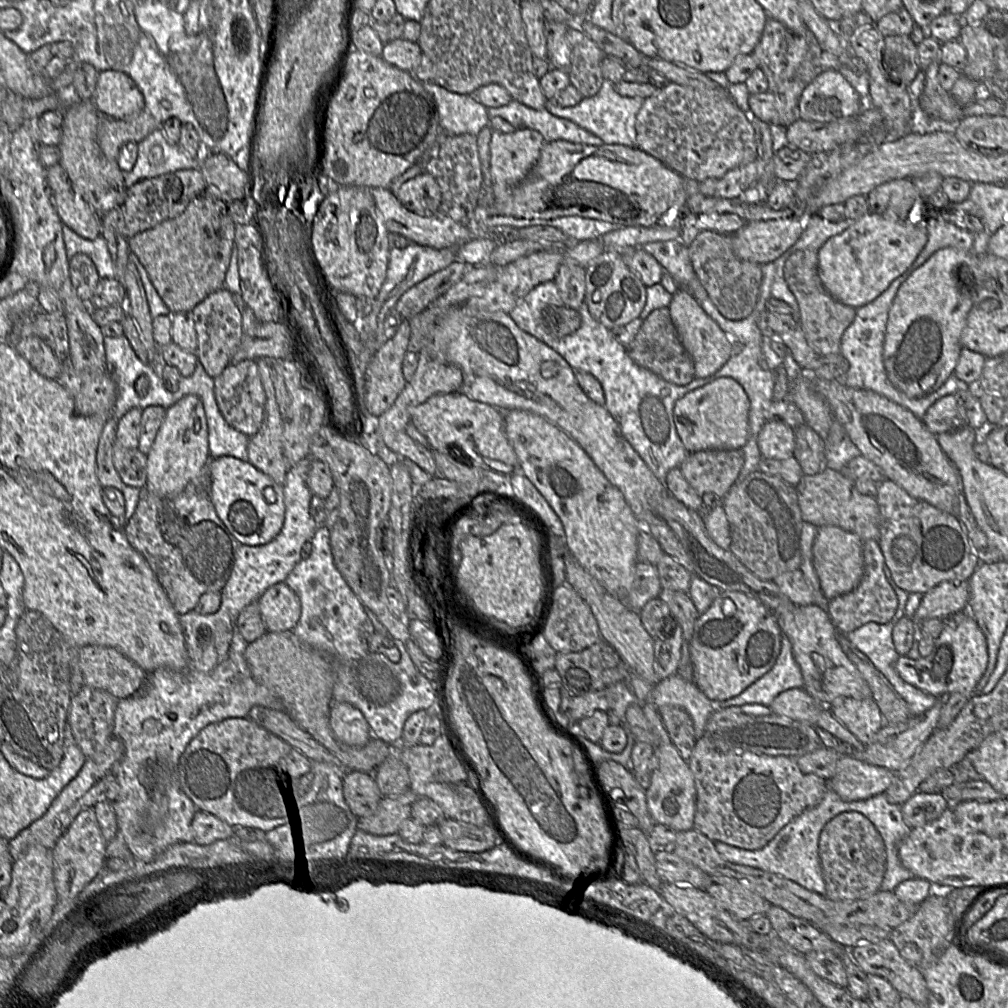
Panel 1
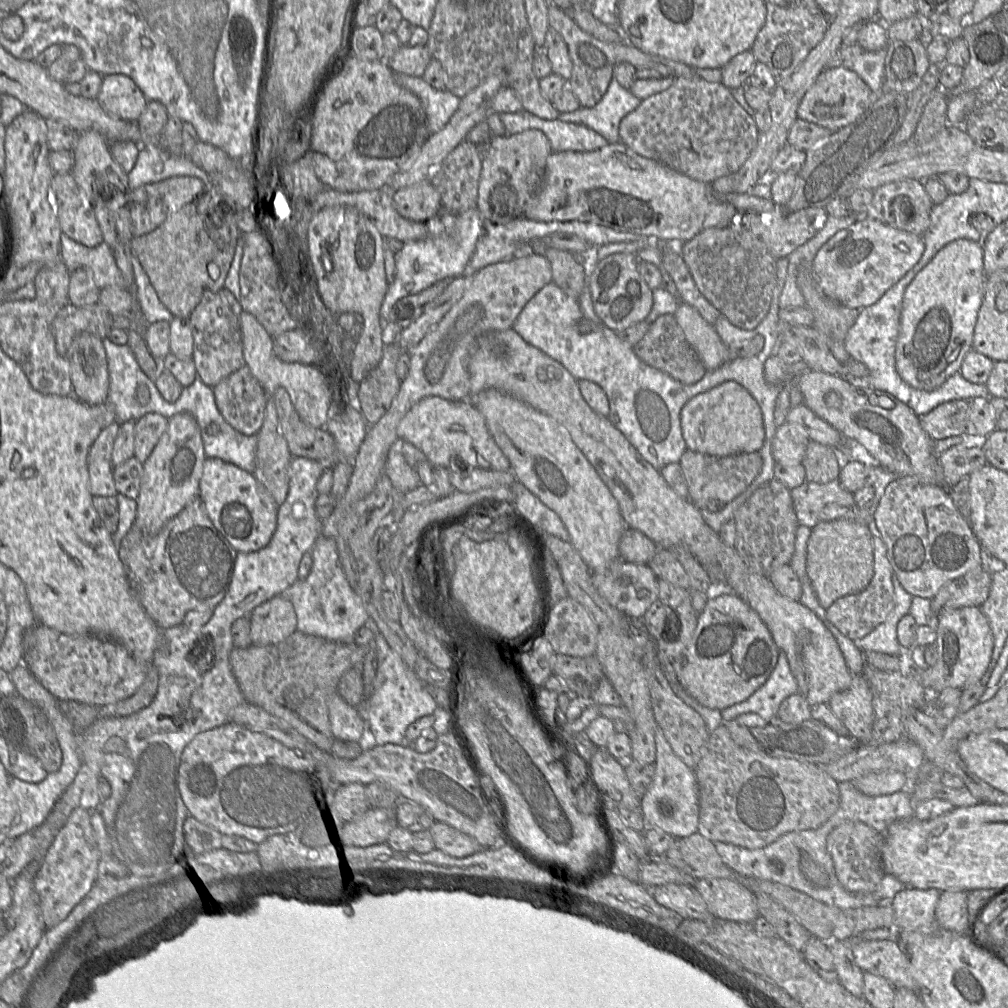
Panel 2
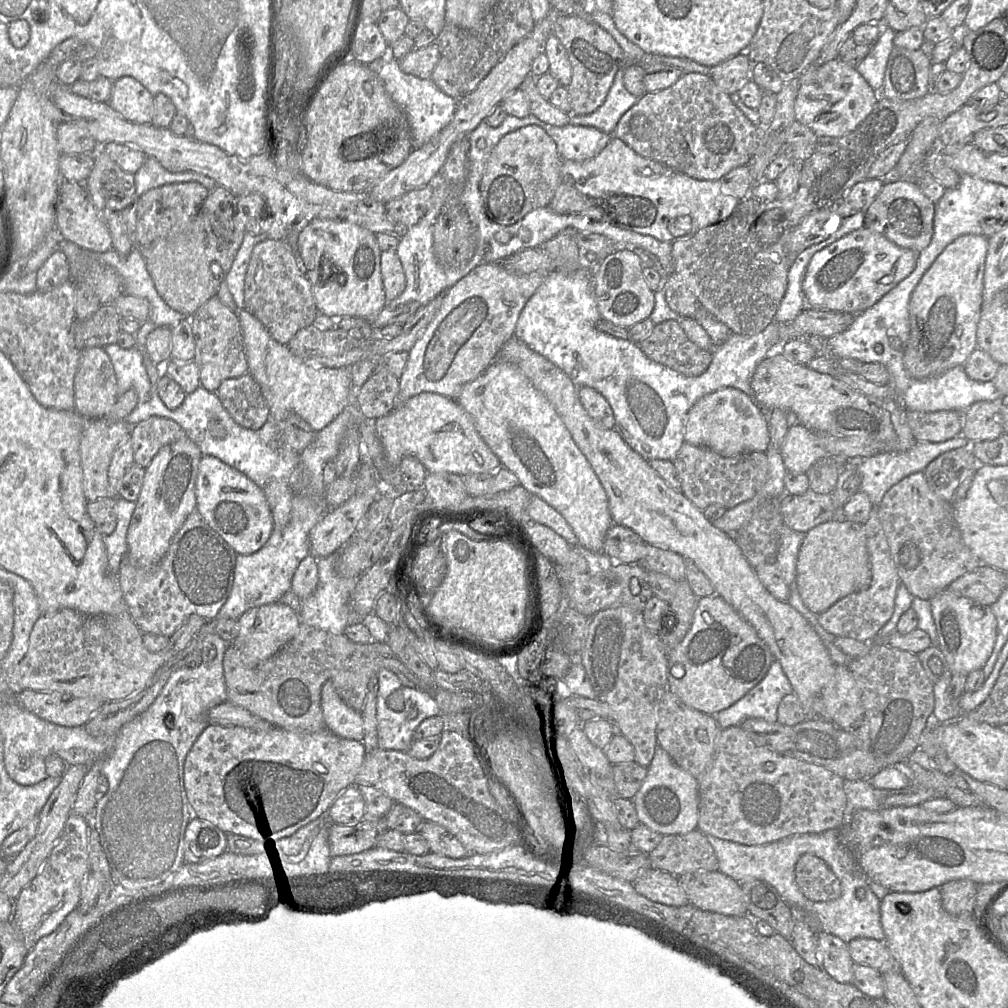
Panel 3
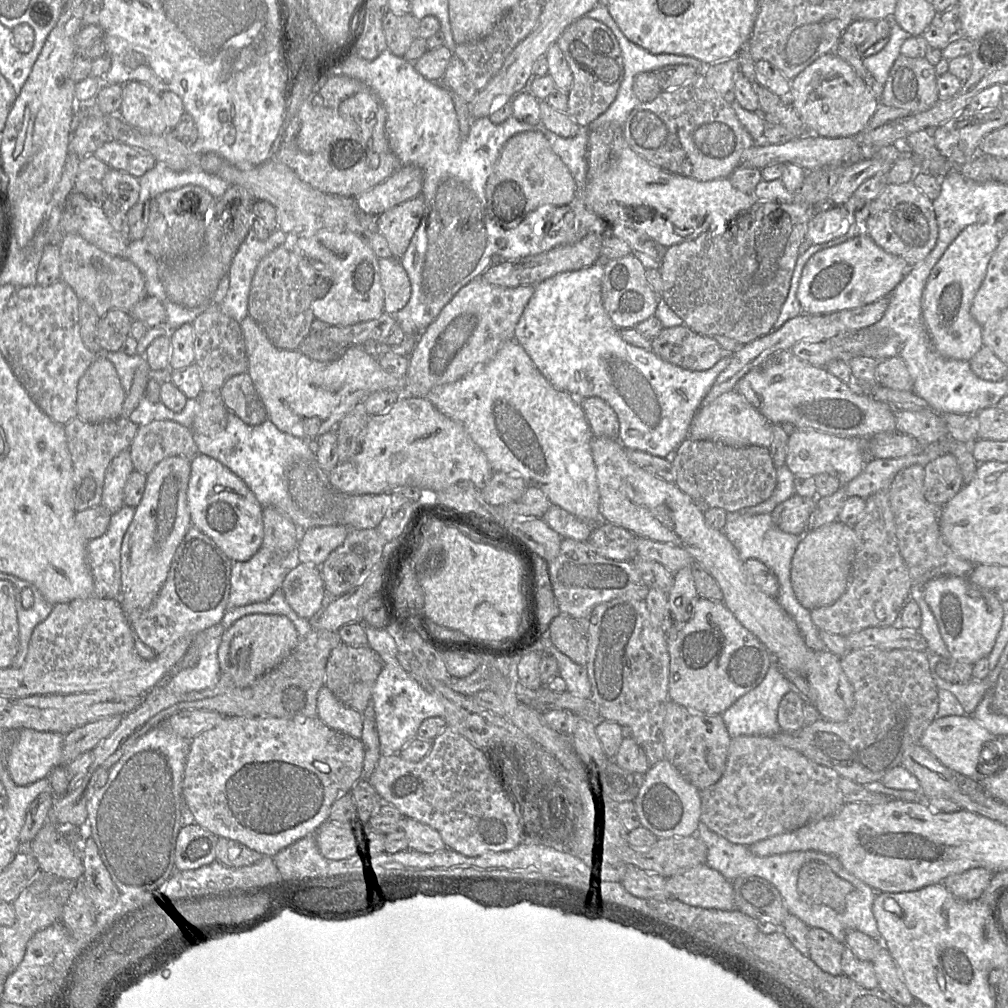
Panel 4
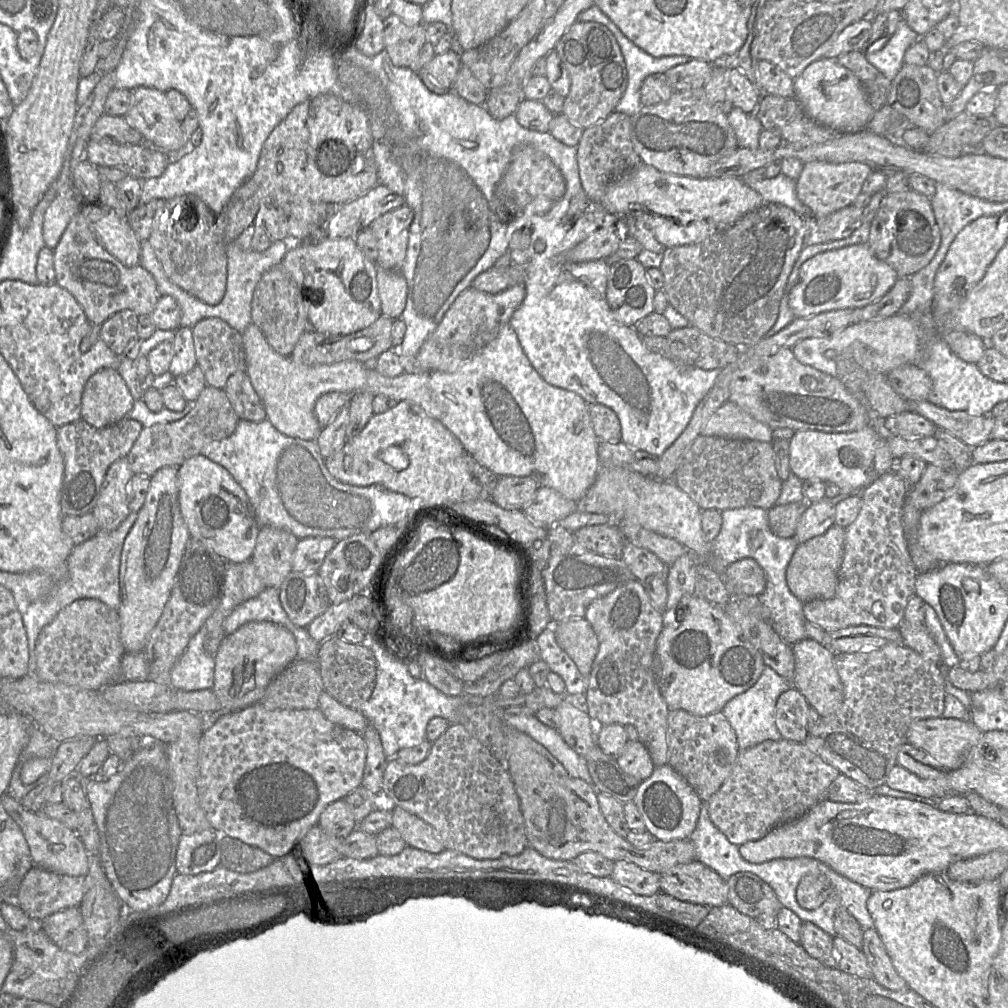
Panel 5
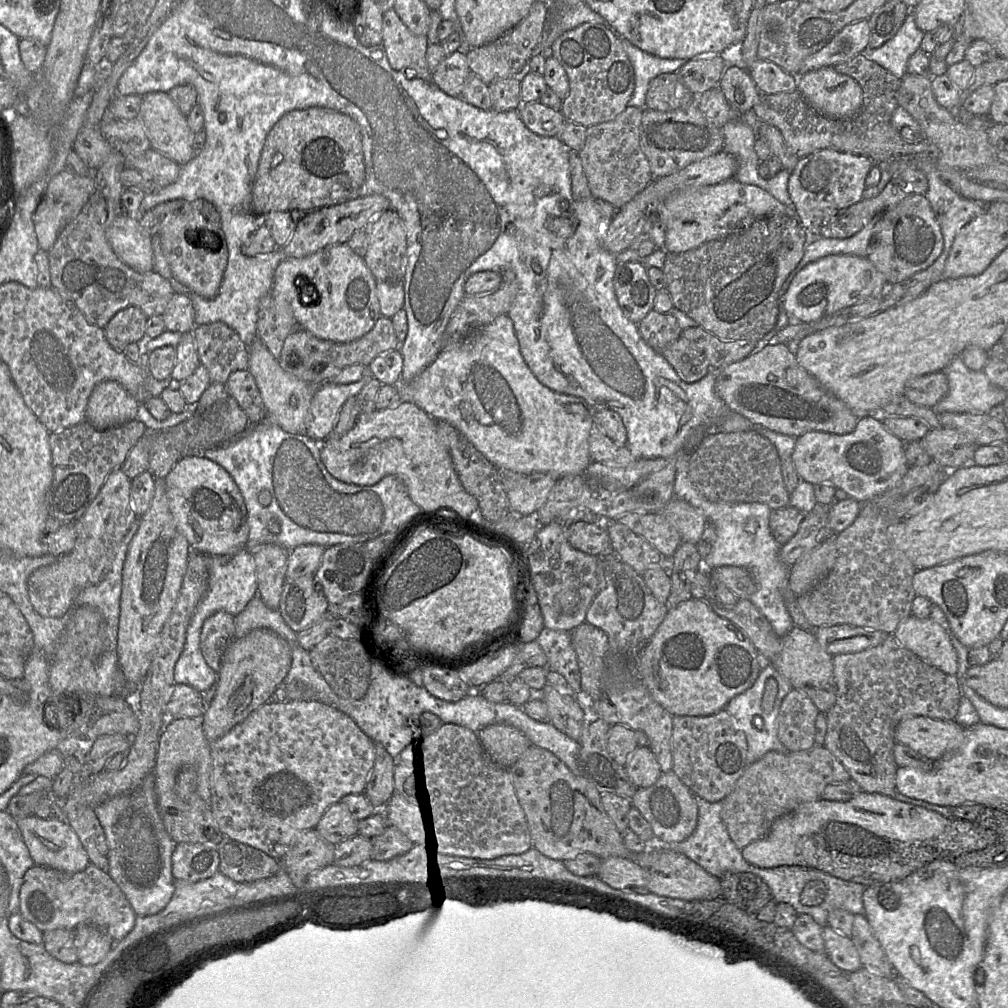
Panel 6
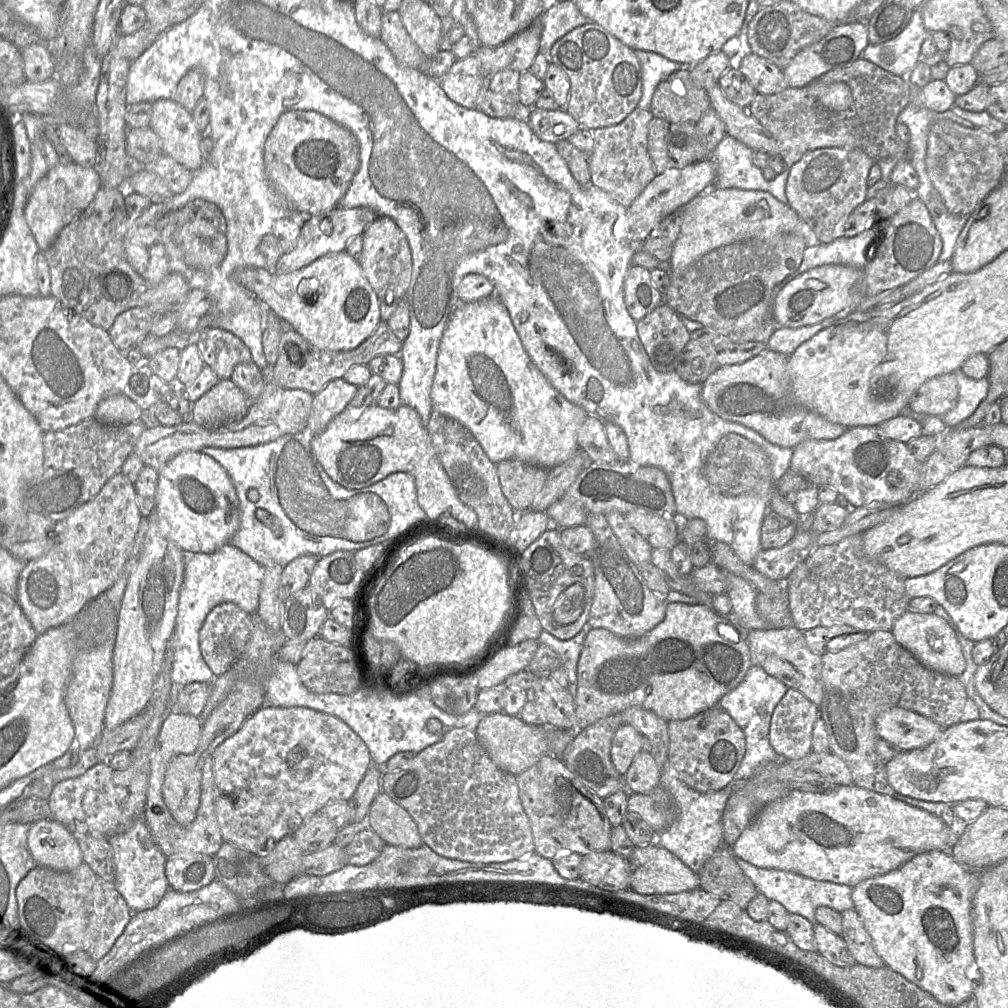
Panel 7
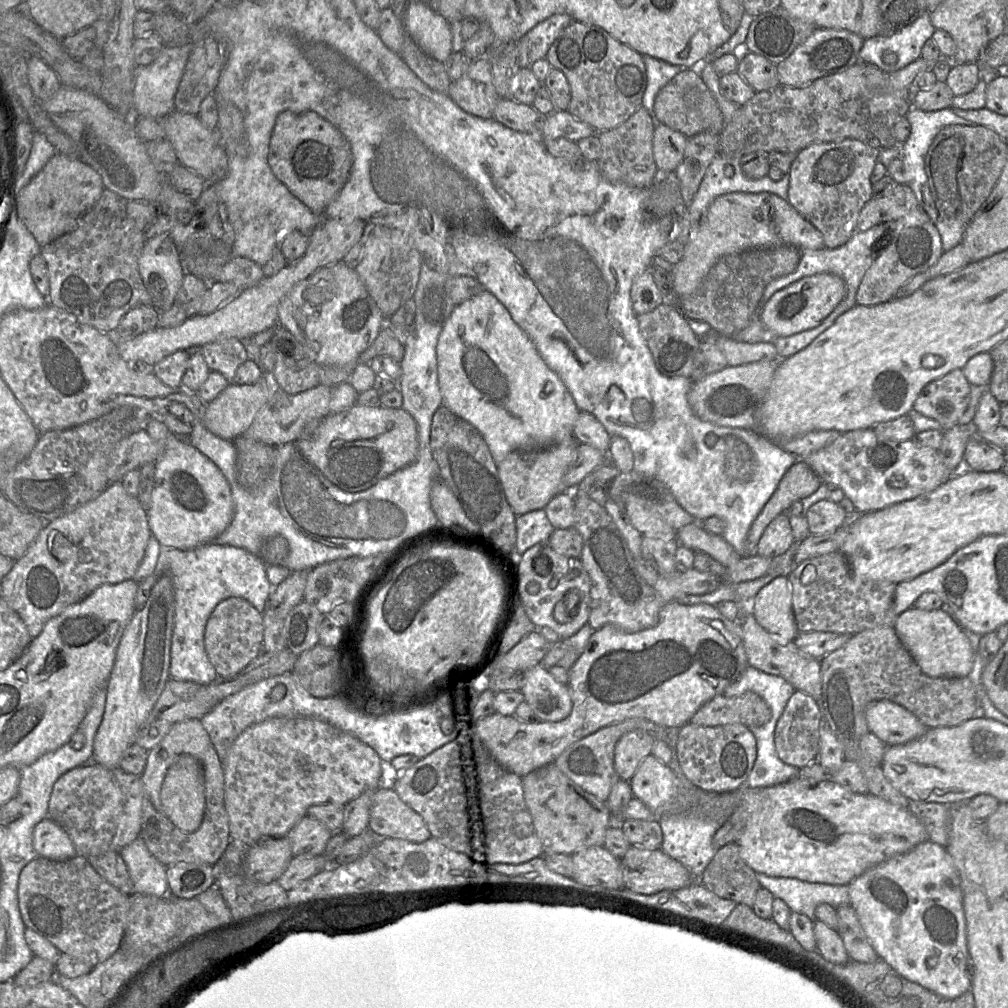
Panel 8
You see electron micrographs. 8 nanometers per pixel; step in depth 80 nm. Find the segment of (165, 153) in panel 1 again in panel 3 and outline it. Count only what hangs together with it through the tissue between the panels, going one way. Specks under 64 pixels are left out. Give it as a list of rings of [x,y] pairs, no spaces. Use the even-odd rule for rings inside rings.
[[[147,157],[140,169],[134,174],[136,198],[150,189],[171,183],[198,182],[209,191],[217,183],[210,177],[194,171],[171,172],[165,169],[160,162],[152,157]]]

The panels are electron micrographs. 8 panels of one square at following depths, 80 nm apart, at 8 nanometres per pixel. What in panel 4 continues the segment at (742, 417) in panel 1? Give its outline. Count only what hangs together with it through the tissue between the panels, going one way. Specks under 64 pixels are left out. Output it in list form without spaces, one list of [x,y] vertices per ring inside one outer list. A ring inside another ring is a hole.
[[[735,389],[726,392],[706,406],[700,406],[691,421],[688,438],[711,440],[733,447],[762,446],[769,448],[772,424]]]

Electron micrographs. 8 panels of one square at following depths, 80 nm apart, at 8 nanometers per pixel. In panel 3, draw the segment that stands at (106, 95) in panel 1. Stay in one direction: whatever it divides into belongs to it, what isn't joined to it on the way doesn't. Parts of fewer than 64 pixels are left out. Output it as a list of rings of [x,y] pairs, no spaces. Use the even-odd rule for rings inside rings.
[[[130,76],[113,81],[110,107],[126,120],[139,124],[151,124],[155,96],[139,81]]]

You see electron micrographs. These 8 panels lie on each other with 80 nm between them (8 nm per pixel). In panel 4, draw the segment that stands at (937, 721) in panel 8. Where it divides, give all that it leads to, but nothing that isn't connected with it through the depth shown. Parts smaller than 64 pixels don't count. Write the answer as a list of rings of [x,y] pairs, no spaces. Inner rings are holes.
[[[864,648],[840,657],[841,667],[853,687],[854,708],[843,722],[819,718],[795,732],[780,731],[774,737],[781,745],[794,749],[810,760],[834,769],[841,777],[858,784],[881,781],[892,768],[901,765],[904,751],[919,744],[926,727],[936,719],[939,707],[938,687],[932,677],[926,651]]]

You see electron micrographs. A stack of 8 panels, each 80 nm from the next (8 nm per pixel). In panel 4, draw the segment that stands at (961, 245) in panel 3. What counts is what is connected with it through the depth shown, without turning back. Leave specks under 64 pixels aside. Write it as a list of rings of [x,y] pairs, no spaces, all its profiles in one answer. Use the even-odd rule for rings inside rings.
[[[992,224],[969,225],[948,246],[930,272],[921,297],[922,318],[934,349],[946,358],[969,361],[984,346],[981,325],[973,318],[970,309],[1000,237]]]

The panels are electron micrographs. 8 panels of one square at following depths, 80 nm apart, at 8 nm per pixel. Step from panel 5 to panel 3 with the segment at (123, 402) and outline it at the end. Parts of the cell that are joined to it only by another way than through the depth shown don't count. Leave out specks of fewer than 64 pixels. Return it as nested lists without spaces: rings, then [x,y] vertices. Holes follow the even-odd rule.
[[[104,348],[82,350],[74,378],[74,410],[85,419],[106,418],[118,397],[114,368]]]

